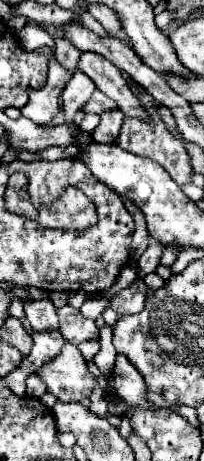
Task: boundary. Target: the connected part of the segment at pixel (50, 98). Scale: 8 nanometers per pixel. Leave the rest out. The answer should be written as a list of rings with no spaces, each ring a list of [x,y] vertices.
[[[48,46],[41,47],[37,51],[42,51],[49,58],[48,81],[40,91],[32,91],[30,101],[22,109],[22,115],[34,121],[36,125],[48,125],[60,113],[58,99],[74,71],[64,71],[64,67],[60,67],[56,60],[52,59]]]

